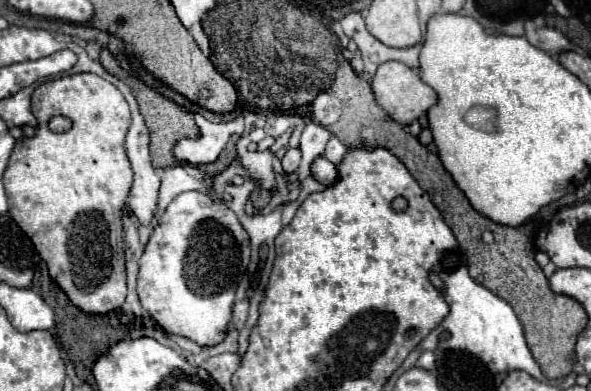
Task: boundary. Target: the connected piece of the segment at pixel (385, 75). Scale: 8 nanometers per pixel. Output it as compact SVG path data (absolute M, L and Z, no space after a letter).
M384 62L378 66L374 78L372 78L372 90L376 96L376 102L398 122L398 124L410 124L412 120L420 118L428 112L430 106L436 104L436 92L420 80L420 76L410 70L402 62Z

